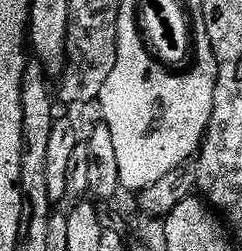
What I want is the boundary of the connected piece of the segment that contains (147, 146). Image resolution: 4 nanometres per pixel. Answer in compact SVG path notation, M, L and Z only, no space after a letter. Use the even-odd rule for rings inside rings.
M200 41L200 49L204 61L200 61L196 77L180 77L180 81L176 81L176 77L168 77L168 73L160 73L160 69L154 69L150 59L146 57L118 57L114 63L114 71L110 71L106 87L102 87L99 104L104 105L103 124L108 125L110 135L114 135L114 152L118 155L118 175L125 190L144 190L165 178L170 171L187 166L199 154L204 134L212 122L218 68L212 41Z

